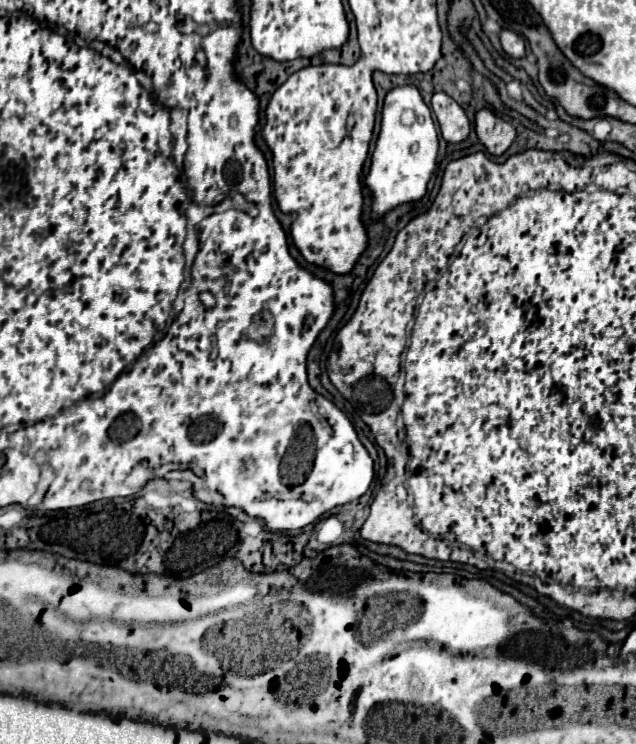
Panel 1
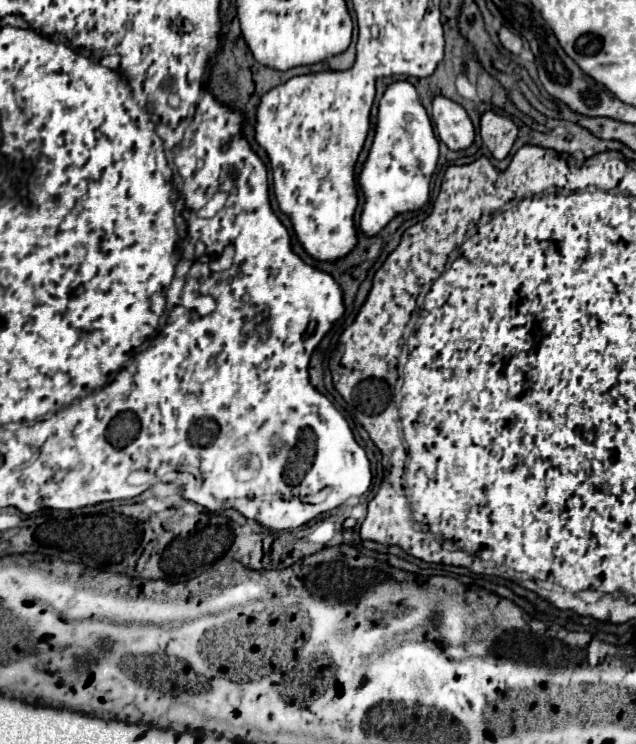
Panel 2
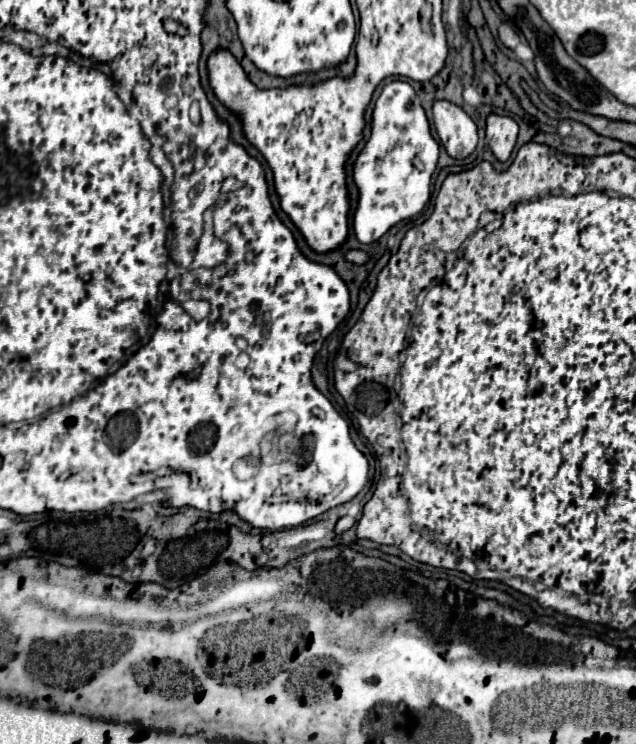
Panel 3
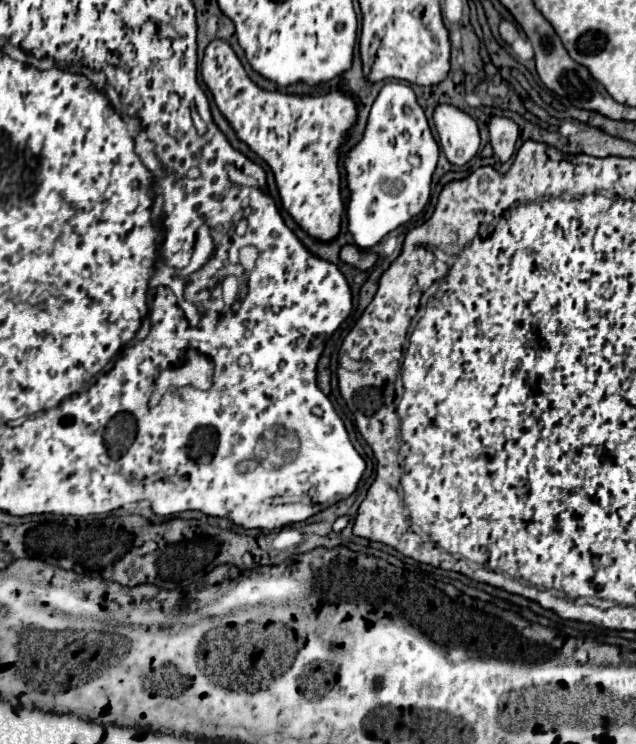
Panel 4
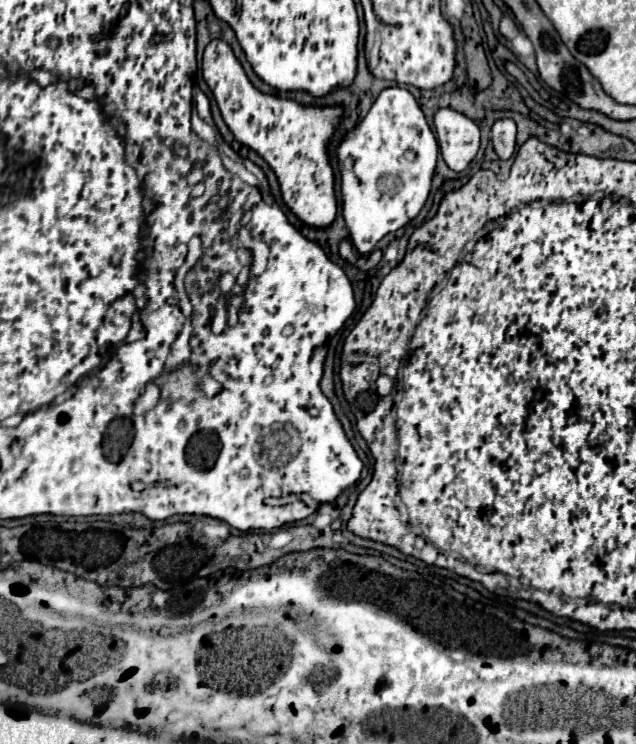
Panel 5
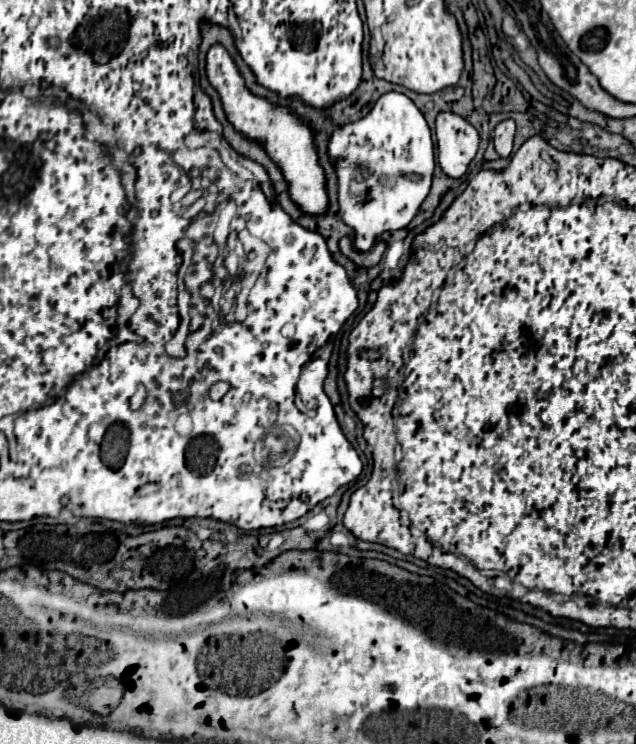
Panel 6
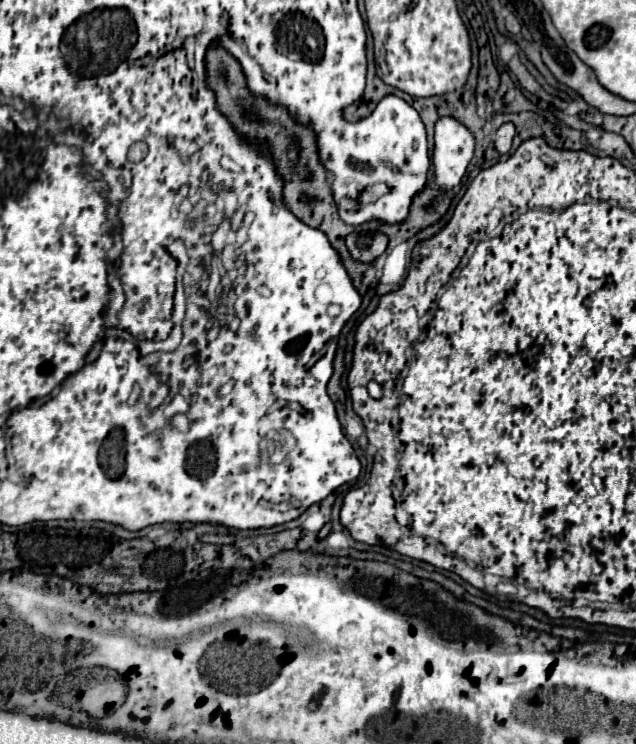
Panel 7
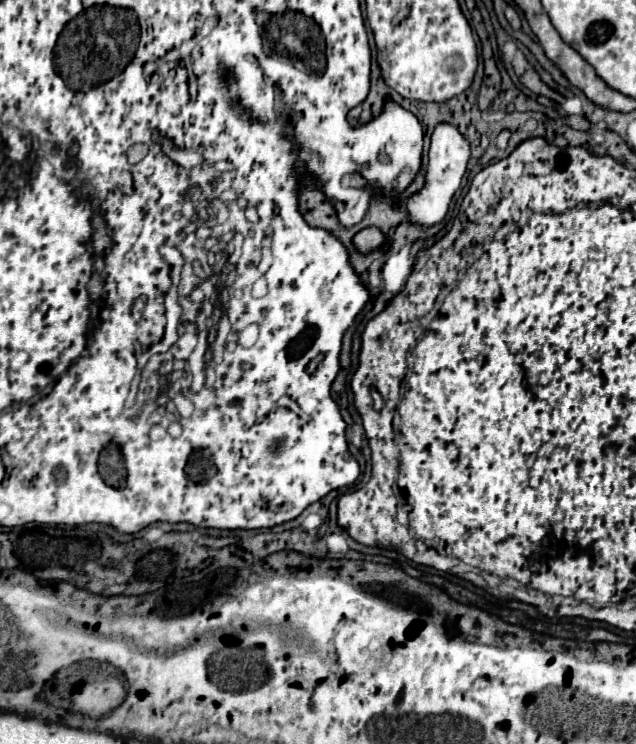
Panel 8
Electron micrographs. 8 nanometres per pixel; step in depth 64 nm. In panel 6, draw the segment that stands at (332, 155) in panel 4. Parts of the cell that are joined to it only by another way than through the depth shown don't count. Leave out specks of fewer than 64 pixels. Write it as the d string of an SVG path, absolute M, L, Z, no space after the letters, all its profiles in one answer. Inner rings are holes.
M220 44L210 48L206 72L208 72L210 84L218 90L218 94L222 98L228 120L244 136L264 144L264 148L268 150L272 160L284 172L284 176L290 184L290 196L300 206L300 210L306 212L306 214L312 214L312 216L314 214L324 214L326 208L328 208L326 178L324 178L324 172L318 164L318 156L316 156L316 150L314 150L314 144L312 144L312 130L306 124L302 124L298 120L298 116L294 116L288 108L272 106L268 100L258 98L252 92L248 92L236 64L232 62L228 52Z

